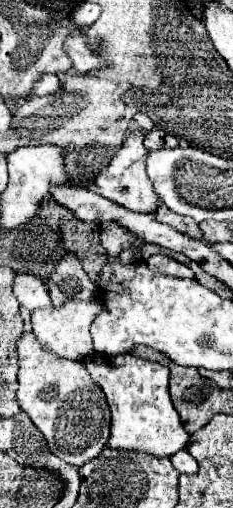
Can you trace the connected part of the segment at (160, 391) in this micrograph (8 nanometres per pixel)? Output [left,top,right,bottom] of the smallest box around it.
[85,354,189,458]

